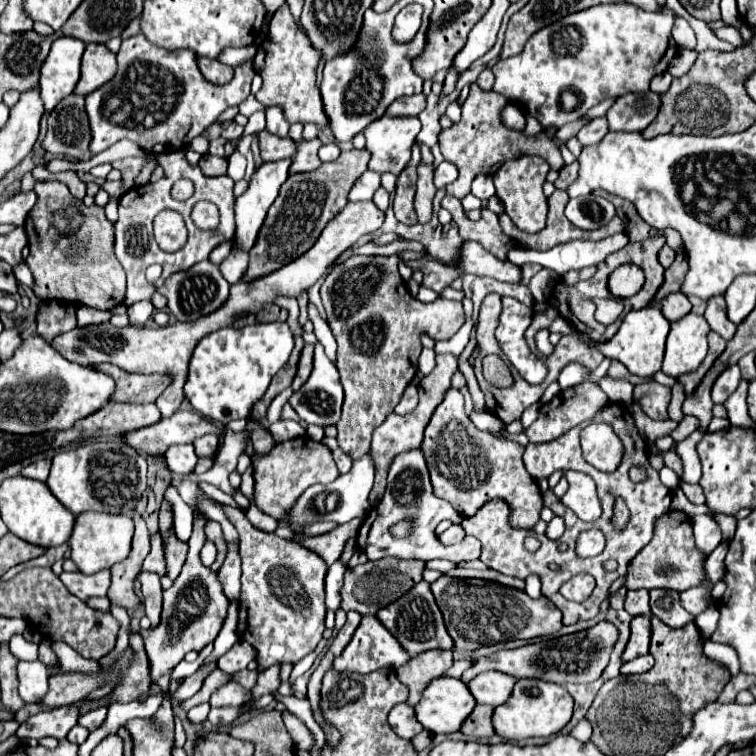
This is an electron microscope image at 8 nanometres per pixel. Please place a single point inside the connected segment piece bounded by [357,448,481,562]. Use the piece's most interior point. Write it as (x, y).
(409, 496)

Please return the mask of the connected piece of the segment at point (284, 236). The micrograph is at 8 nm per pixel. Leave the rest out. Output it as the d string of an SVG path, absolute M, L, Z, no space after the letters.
M349 150L341 152L341 156L335 162L321 164L313 172L291 174L281 186L277 200L271 204L267 218L259 230L257 242L249 252L249 268L243 276L243 282L253 282L261 276L267 276L285 266L287 262L293 262L301 254L305 254L319 238L327 222L345 208L347 194L353 182L367 170L367 162L367 150Z

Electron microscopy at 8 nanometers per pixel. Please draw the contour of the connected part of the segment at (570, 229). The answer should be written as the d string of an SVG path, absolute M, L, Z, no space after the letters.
M555 190L553 196L549 198L547 226L541 232L537 232L537 234L521 232L511 222L511 218L507 214L501 214L499 216L499 224L501 224L503 232L509 238L513 238L513 240L517 240L517 242L521 242L521 244L525 244L525 246L529 246L533 250L547 250L547 248L553 248L553 246L557 246L561 242L571 242L571 240L593 240L593 242L597 242L597 240L603 240L603 238L613 236L617 232L623 232L623 220L617 218L617 216L607 226L603 226L603 228L579 230L563 214L563 208L565 208L563 206L565 204L563 202L563 192L565 190Z

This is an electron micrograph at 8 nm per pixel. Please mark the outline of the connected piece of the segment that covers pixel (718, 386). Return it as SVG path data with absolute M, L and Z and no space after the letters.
M729 366L727 370L723 370L723 372L719 374L719 378L715 380L715 384L713 384L711 400L713 400L715 404L723 404L723 402L729 398L729 394L733 394L733 390L735 390L737 384L739 384L739 380L741 380L739 366Z

